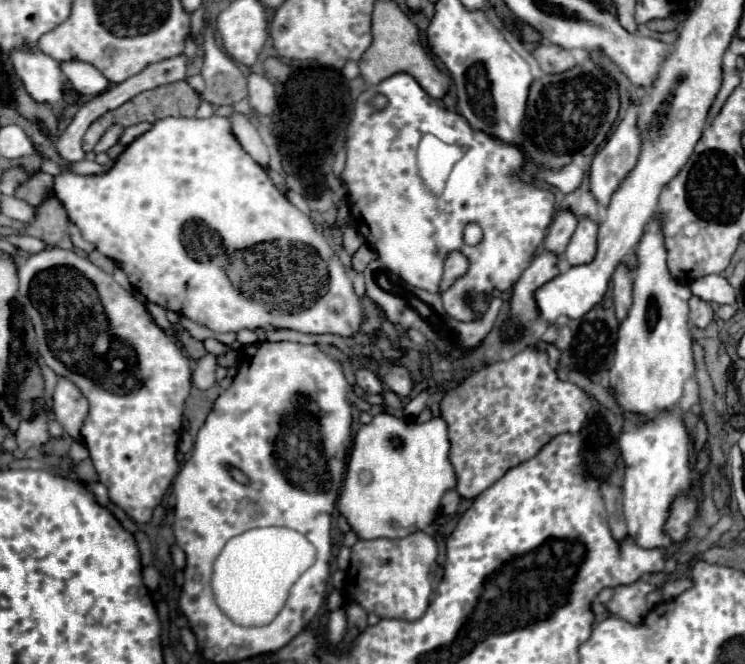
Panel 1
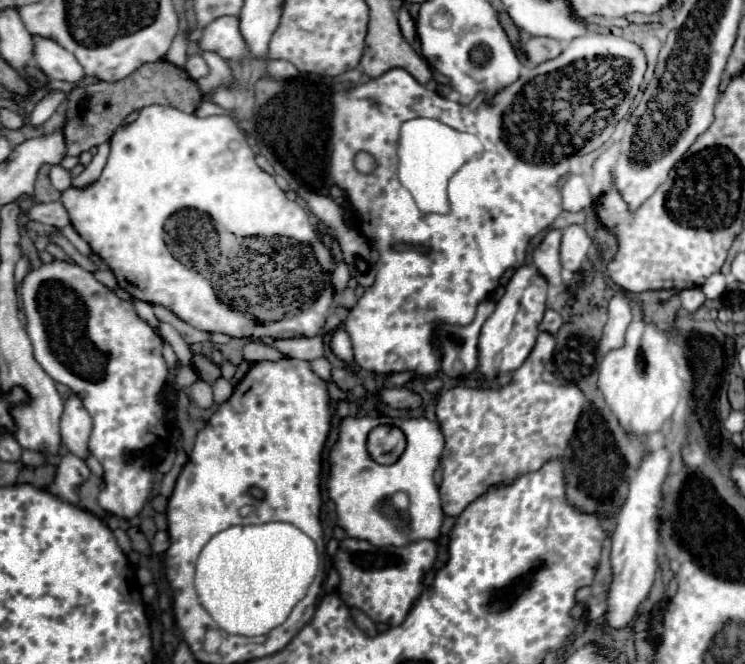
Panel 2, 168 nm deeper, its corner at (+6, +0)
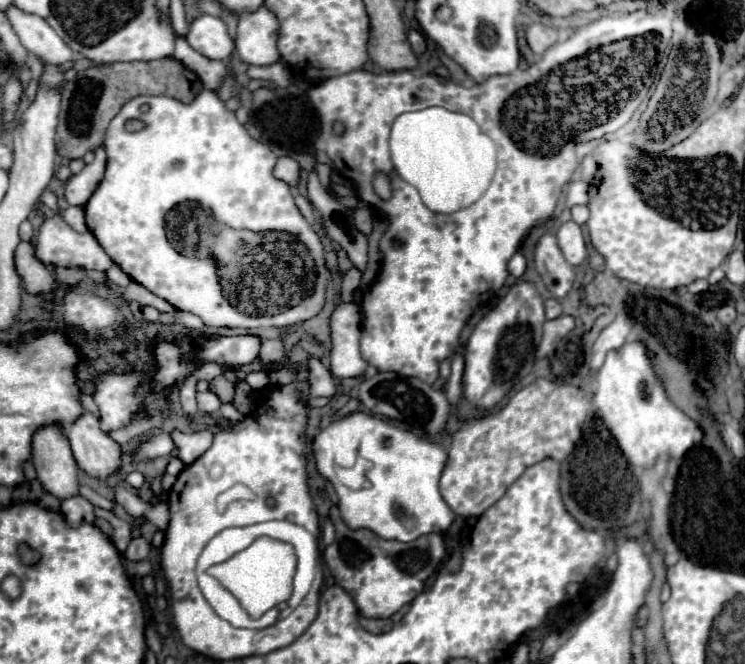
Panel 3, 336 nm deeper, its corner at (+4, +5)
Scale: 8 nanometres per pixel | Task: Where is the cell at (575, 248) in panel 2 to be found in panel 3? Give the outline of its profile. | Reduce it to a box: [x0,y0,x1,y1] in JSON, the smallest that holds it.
[557,221,587,265]

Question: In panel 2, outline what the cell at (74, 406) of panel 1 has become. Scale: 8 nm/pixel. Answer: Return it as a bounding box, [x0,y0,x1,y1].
[61,396,91,460]

